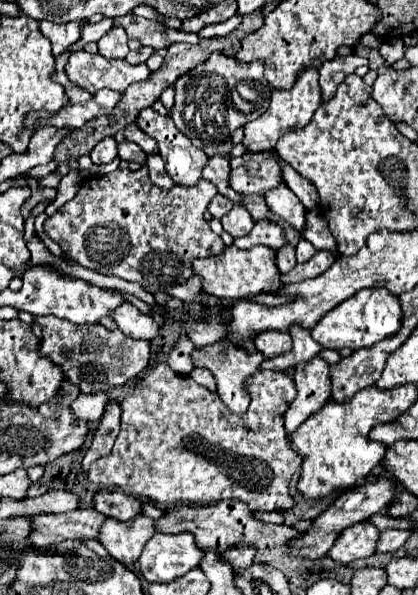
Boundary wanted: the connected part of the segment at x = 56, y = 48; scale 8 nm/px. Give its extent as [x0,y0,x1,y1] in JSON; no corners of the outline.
[39,21,81,55]

